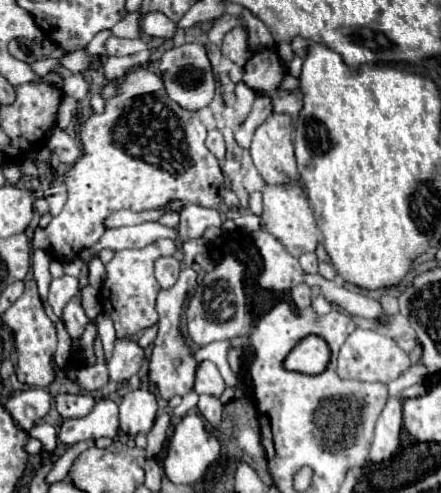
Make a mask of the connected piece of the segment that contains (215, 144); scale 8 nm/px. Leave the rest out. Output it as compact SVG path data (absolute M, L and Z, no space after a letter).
M219 129L209 131L205 145L209 147L209 151L211 151L219 161L223 161L223 159L225 159L225 141L223 141L223 135L221 135L221 131L219 131Z

